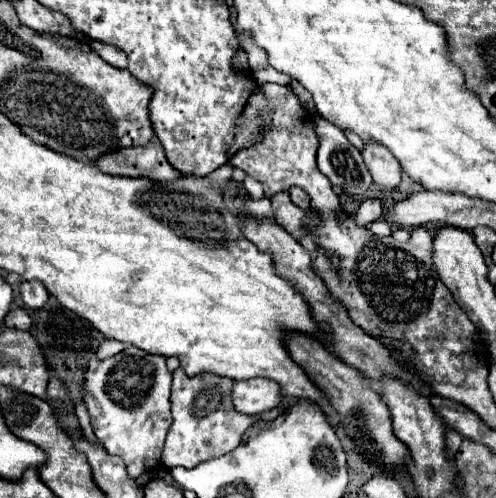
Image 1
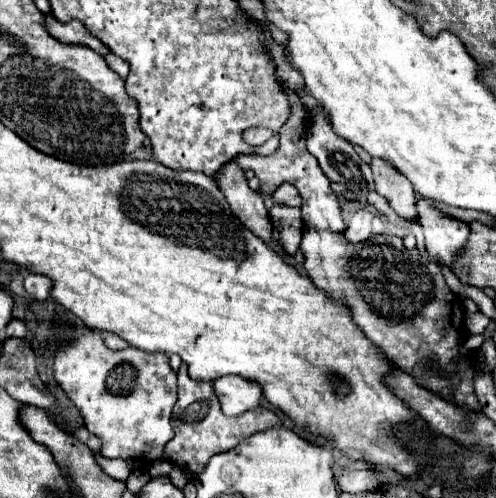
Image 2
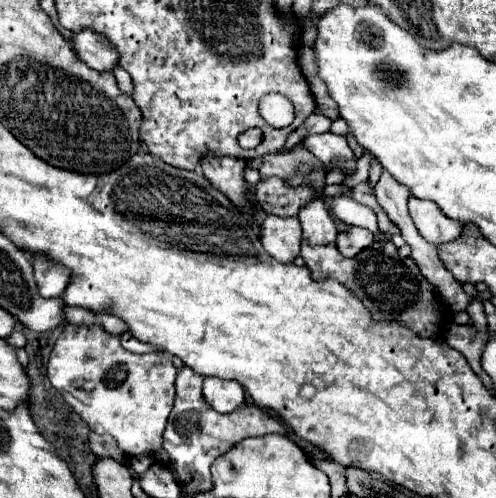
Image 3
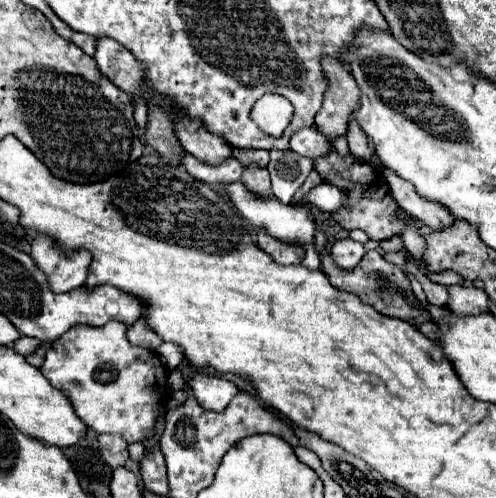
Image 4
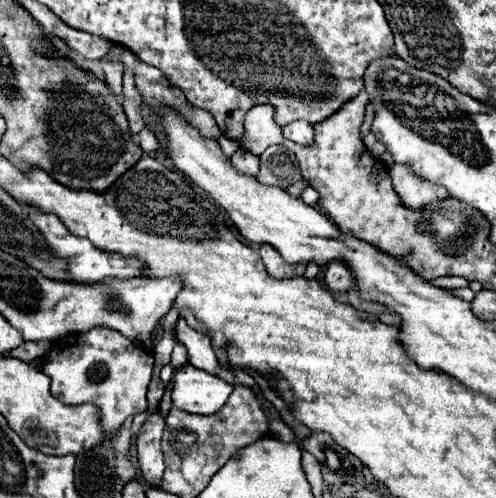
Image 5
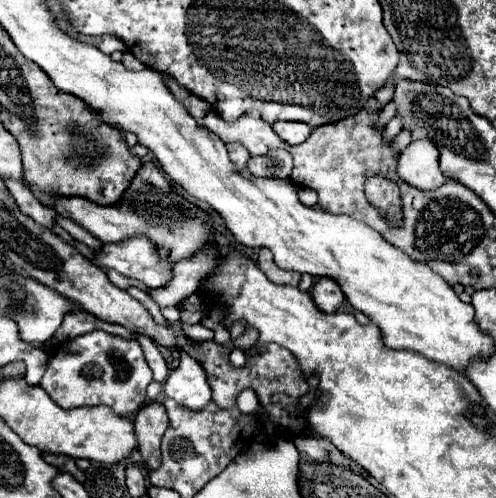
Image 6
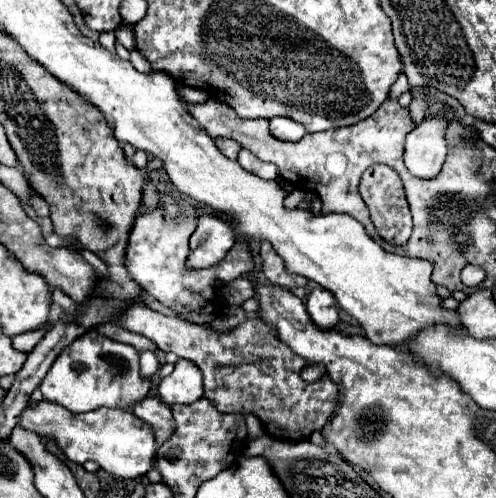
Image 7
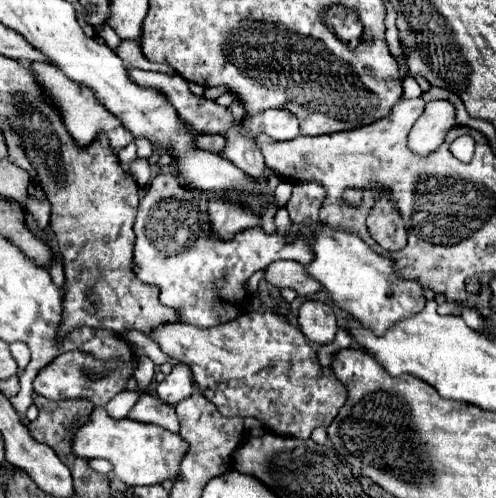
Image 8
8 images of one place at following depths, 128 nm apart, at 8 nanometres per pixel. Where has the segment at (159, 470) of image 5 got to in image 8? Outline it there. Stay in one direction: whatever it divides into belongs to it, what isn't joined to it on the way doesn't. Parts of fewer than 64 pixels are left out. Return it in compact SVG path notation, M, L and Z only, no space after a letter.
M140 394L138 402L130 410L128 418L136 420L136 422L162 426L170 432L178 432L178 416L174 412L174 406L164 404L160 398L152 396L152 394Z

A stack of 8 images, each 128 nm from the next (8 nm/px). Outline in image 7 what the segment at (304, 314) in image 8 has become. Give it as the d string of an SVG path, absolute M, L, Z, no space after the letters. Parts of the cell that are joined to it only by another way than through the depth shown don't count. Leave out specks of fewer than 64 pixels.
M320 286L310 292L306 300L306 312L318 328L334 328L338 324L336 300L332 300L330 292L322 292Z

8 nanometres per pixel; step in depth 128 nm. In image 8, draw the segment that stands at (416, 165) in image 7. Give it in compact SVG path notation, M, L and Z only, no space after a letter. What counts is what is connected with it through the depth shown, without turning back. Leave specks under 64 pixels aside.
M438 100L438 102L428 102L424 114L416 120L414 128L410 130L408 136L408 146L412 152L420 156L428 156L434 152L442 142L448 130L456 126L456 110L452 102L448 100Z

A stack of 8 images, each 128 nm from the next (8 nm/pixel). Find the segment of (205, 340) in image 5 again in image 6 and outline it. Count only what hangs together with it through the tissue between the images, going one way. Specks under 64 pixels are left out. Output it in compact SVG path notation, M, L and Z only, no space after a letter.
M182 324L182 330L184 330L184 334L186 334L190 340L194 340L194 342L214 338L214 332L208 330L208 328L204 328L202 324L192 324L192 326L190 326L190 324Z

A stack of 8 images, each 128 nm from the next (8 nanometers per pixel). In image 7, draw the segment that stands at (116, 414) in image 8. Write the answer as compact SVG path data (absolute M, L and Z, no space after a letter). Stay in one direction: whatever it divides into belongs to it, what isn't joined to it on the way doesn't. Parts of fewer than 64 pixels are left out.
M142 352L140 354L140 376L142 378L152 378L156 372L160 370L160 364L158 364L158 358L154 352Z

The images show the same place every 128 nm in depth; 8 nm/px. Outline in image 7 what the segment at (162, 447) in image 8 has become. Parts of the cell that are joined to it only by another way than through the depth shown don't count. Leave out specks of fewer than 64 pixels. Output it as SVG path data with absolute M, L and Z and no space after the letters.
M42 400L34 408L26 408L20 416L20 426L32 432L38 432L40 436L54 436L62 452L76 464L84 464L88 460L94 460L106 470L108 474L114 474L118 478L136 480L144 478L156 458L156 444L154 444L154 432L152 428L136 418L132 412L124 412L118 408L96 408L92 412L74 414L58 404L52 404L48 400Z

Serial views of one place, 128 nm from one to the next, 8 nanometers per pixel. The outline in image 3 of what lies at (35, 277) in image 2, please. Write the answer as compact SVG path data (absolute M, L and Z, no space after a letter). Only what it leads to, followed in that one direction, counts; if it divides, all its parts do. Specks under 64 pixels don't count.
M40 254L32 256L32 264L34 264L34 276L40 294L44 298L60 296L70 282L70 270L66 266L52 262L48 256L40 256Z

